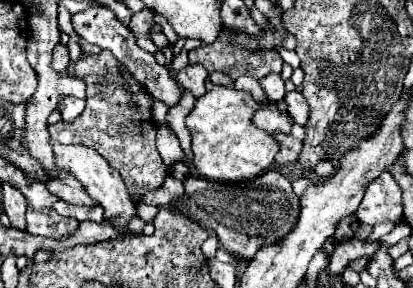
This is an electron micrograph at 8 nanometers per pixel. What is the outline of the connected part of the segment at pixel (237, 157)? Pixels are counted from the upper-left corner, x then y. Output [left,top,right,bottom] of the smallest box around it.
[186,85,278,181]

